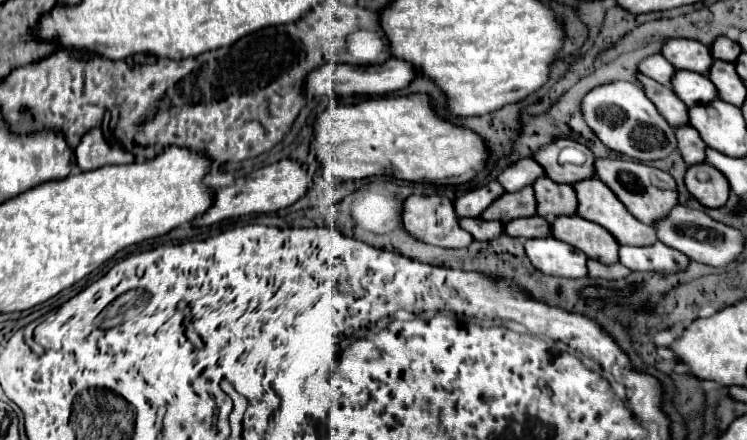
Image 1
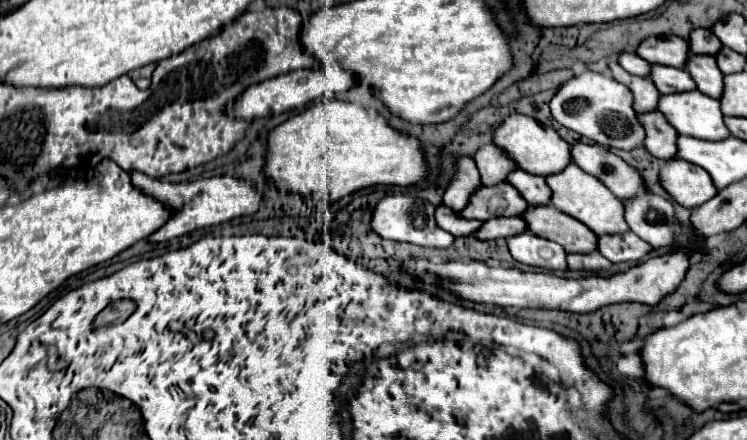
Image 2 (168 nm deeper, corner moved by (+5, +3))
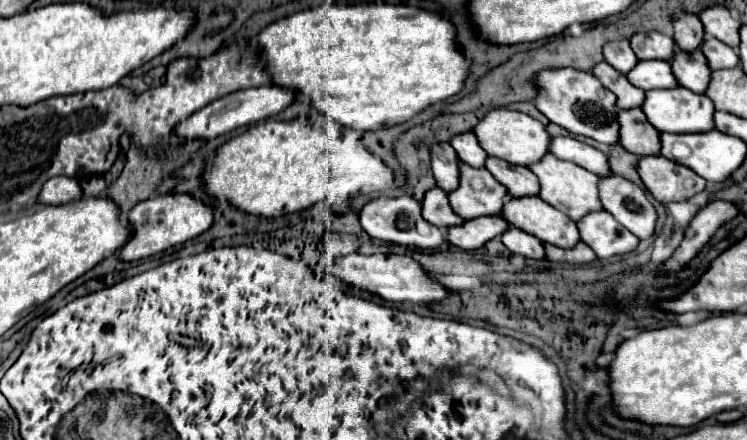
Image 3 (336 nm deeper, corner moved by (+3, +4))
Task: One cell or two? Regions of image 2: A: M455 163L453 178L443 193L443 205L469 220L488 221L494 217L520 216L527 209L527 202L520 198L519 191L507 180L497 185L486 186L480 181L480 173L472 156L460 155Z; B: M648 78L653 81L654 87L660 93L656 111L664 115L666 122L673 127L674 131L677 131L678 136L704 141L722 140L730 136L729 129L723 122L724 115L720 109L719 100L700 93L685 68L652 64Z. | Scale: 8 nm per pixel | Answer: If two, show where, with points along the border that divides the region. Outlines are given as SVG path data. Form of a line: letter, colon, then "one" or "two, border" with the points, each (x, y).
A: two, border (482, 184), (468, 197), (467, 202), (459, 213)
B: two, border (695, 88), (677, 92), (660, 95)

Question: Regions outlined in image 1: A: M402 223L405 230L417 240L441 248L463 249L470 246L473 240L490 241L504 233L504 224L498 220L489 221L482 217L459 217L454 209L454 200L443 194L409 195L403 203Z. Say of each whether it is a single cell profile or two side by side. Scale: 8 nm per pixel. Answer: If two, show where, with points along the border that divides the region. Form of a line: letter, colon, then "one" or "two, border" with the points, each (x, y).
A: two, border (461, 217), (460, 224), (474, 239)

